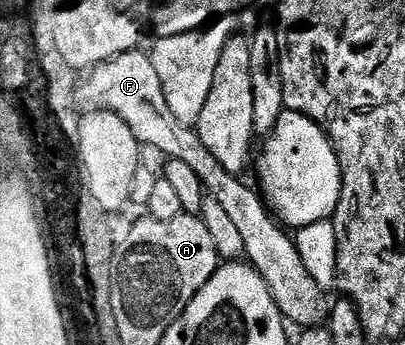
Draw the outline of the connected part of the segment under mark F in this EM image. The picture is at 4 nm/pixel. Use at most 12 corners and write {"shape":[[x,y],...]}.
{"shape":[[149,55],[95,66],[73,93],[143,147],[184,160],[220,200],[283,319],[323,325],[331,303],[263,195],[176,120]]}

